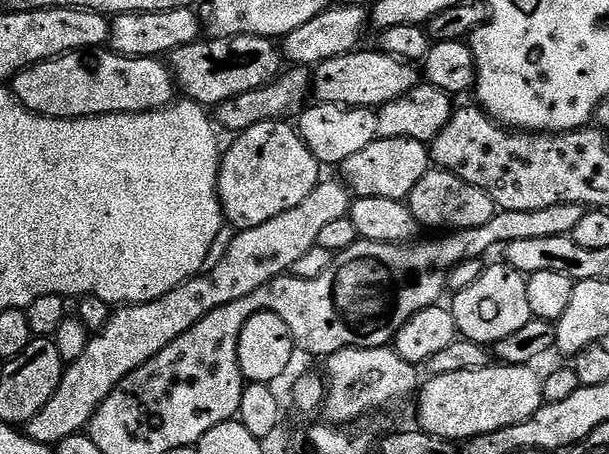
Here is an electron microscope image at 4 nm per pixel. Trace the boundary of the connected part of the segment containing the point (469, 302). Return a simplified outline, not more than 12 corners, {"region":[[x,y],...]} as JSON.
{"region":[[488,264],[449,305],[458,336],[488,347],[533,319],[527,277]]}

